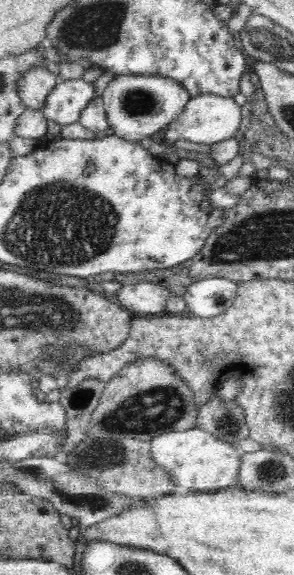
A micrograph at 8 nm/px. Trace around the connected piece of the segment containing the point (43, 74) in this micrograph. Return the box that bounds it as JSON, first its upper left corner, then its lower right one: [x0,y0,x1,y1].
[18,66,58,110]

